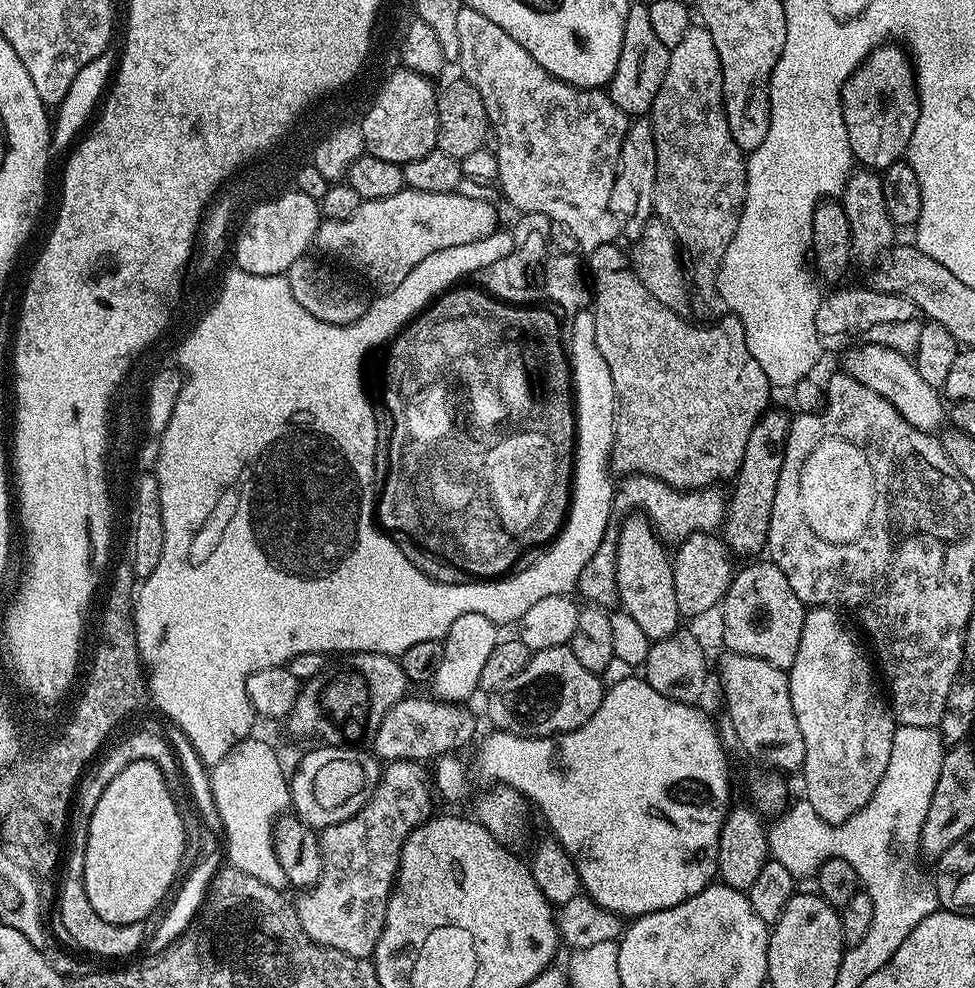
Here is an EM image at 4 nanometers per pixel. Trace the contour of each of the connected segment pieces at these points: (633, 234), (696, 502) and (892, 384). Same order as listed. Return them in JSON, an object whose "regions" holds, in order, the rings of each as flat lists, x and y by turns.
{"regions":[[[636,118,629,123,622,138,622,150,616,159,616,177,614,190,610,190,610,210,613,216,623,218,622,232,629,236,629,241,639,240,645,224,653,219,652,189,656,186,656,147,651,119]],[[625,475,624,480,619,481,614,492,614,508,617,513,635,510,637,513,648,517,653,529,665,542,679,542,692,536,696,532,715,533,724,523,726,513,726,496,720,493,716,486,707,488,694,488,681,490,671,488,666,482,662,482,653,476]],[[860,342,849,347,844,354,842,371,854,378,854,382,862,382,862,386,870,386,874,394,886,398,886,402,890,402,890,406,894,406,894,410,898,410,898,414,902,414,902,418,910,422,910,426,933,434,939,433,945,427,943,424,946,424,946,404,941,393,934,386,930,386,930,382,922,379,915,363,909,357,907,360,904,357,907,355,901,349,887,348,885,344]]]}

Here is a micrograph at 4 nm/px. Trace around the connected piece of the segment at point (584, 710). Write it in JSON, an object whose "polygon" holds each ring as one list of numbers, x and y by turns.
{"polygon":[[554,646,532,653,526,670,514,674,506,686,491,693,488,700,488,716,493,729,538,738,560,736,570,730,578,730,598,710,606,685,597,673,586,670,578,658,574,658,571,647]]}

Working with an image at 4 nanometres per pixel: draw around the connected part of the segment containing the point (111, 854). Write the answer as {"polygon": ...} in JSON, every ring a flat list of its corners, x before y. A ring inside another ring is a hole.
{"polygon":[[139,760,106,786,106,794,98,798,94,814,86,826,84,845,84,885,86,898,94,906,98,918,115,924,139,924,159,904,164,904,164,895,177,883,180,859,184,850,184,823,172,792,156,764]]}

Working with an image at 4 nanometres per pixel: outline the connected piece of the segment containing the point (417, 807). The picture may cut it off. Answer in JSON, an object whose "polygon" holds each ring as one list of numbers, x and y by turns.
{"polygon":[[414,760,391,761,381,771,380,781,374,794,358,814,323,829,319,833,320,853,324,859,324,869,313,888,301,891,295,897,296,913,315,944,330,946,342,950,351,956,371,957,378,946,378,938,386,922,386,906,392,895,392,885,396,882,396,873,400,870,400,855,406,838,417,826,433,815,434,780,423,763]]}

